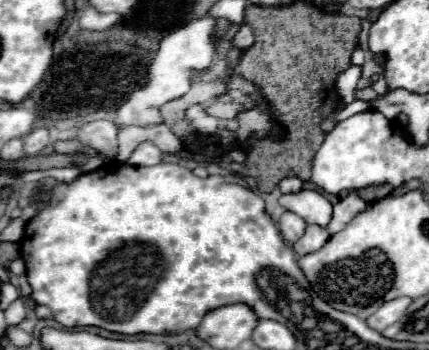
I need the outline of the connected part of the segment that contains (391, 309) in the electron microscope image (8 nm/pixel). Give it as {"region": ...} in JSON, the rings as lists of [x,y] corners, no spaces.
{"region":[[[397,298],[397,300],[385,302],[375,314],[367,318],[367,326],[373,328],[375,332],[383,332],[389,324],[395,324],[405,314],[405,308],[409,308],[411,302],[413,300],[409,298]]]}

